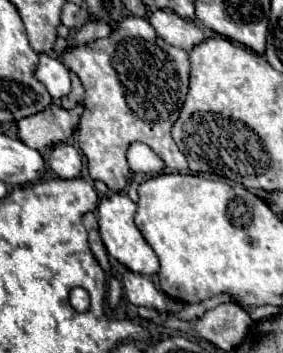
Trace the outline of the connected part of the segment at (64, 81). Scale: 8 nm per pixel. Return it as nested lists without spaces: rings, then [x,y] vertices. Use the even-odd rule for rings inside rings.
[[[40,54],[38,60],[36,78],[46,86],[54,100],[60,100],[70,92],[70,76],[66,66],[58,58],[52,58],[48,54]]]

